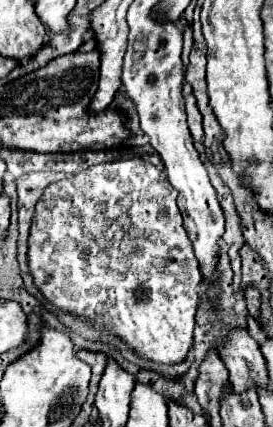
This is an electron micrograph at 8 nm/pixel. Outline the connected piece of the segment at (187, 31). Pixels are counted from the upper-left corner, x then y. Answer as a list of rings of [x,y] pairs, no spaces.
[[[183,16],[180,17],[180,22],[183,23],[184,26],[184,32],[183,32],[183,51],[181,57],[189,57],[189,54],[192,49],[193,45],[193,34],[192,34],[192,28],[186,23],[186,20]]]

